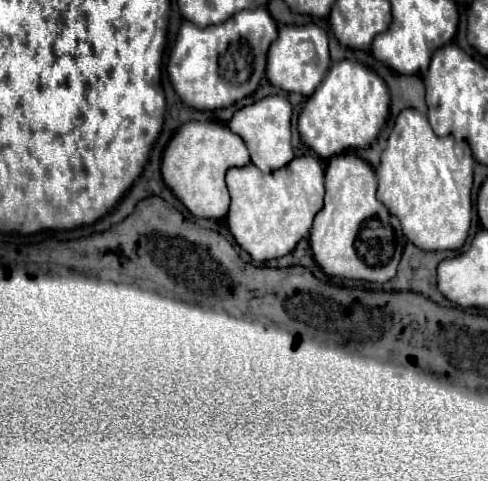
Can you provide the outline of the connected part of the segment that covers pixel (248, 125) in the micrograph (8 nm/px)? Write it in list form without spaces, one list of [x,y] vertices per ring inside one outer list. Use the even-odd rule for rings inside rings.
[[[269,95],[237,109],[229,121],[229,129],[243,137],[251,153],[251,163],[255,163],[263,173],[281,169],[295,157],[291,147],[291,103],[285,97]]]

